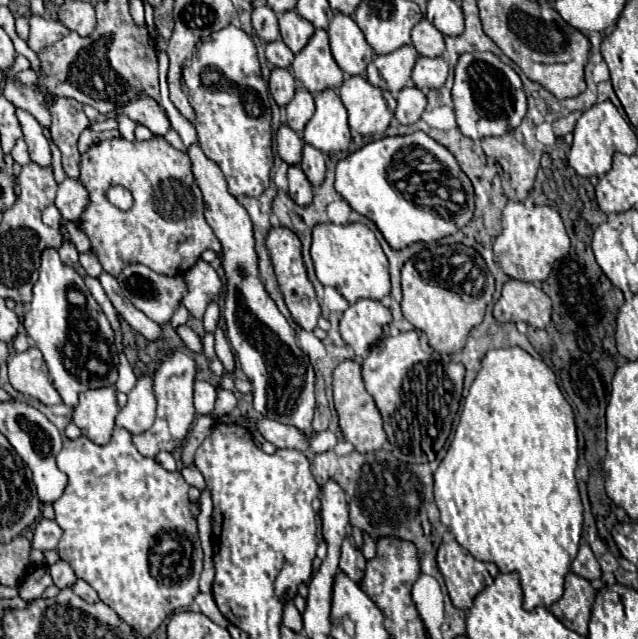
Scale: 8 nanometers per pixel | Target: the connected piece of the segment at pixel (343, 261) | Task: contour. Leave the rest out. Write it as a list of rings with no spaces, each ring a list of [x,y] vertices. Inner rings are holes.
[[[324,223],[316,225],[312,231],[312,261],[316,267],[318,281],[322,285],[334,287],[342,293],[348,303],[356,303],[358,299],[374,299],[380,301],[390,293],[390,275],[388,275],[388,259],[376,239],[376,235],[362,223],[334,225]]]

